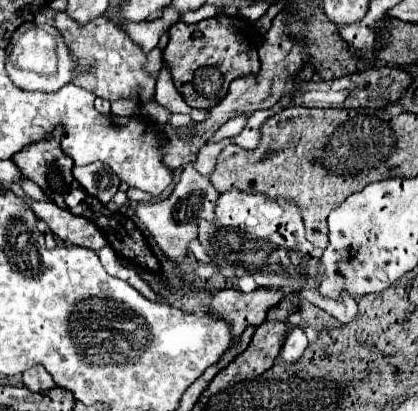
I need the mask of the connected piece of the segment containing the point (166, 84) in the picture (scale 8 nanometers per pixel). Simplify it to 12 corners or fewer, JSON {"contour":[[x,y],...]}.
{"contour":[[163,64],[155,99],[171,113],[189,114],[193,122],[209,112],[188,107]]}

